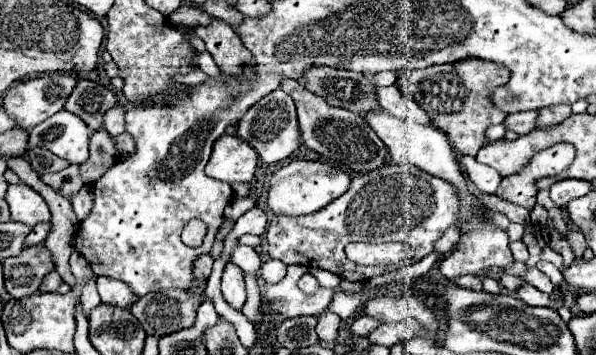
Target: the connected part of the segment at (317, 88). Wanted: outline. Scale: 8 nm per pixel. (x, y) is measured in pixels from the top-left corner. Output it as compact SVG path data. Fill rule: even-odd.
M310 66L302 74L300 84L312 94L322 96L328 104L358 112L362 116L378 108L376 86L370 82L368 76L356 74L352 70Z

